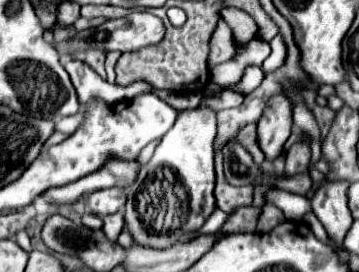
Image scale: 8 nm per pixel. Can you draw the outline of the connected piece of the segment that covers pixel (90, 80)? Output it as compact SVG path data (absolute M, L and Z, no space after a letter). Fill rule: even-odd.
M78 59L66 61L64 69L68 71L68 75L76 87L76 93L78 93L78 99L82 105L86 105L94 97L106 99L108 103L116 103L116 101L134 99L138 95L156 91L156 87L146 81L136 81L130 85L110 85L88 63L78 61Z

